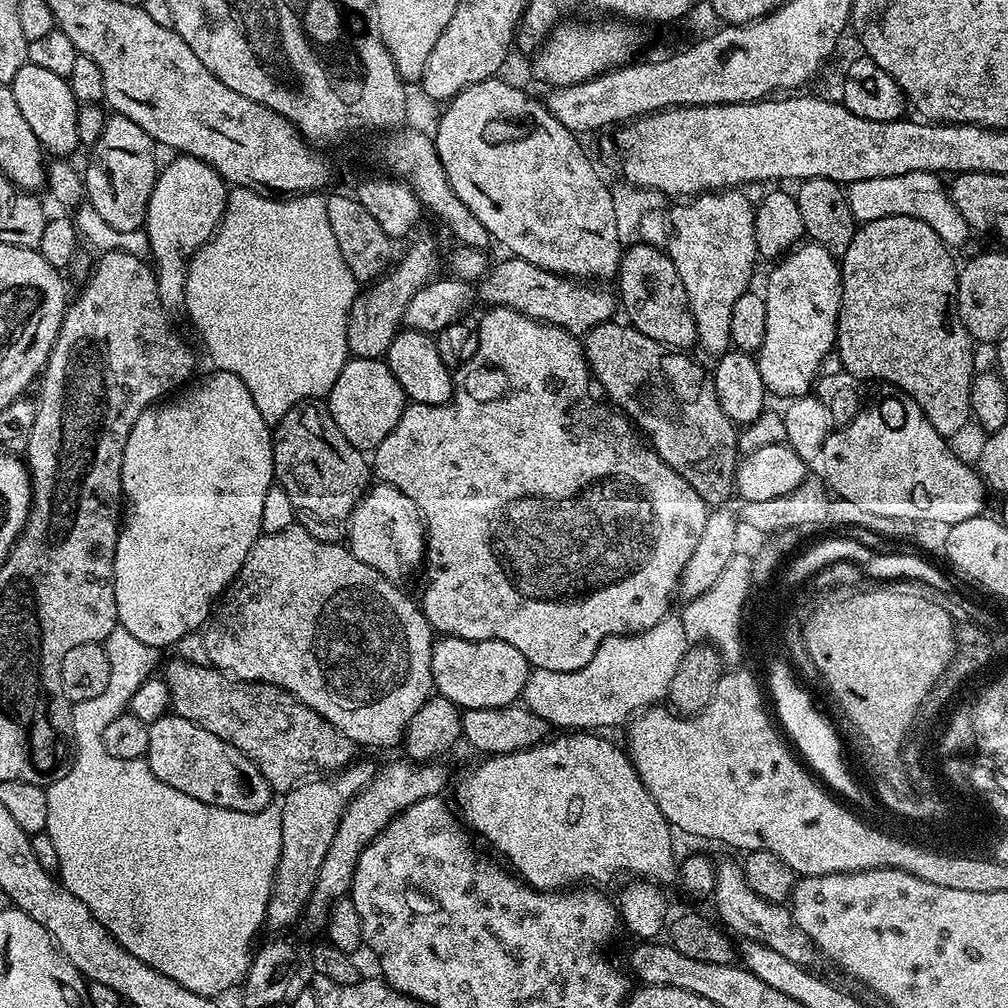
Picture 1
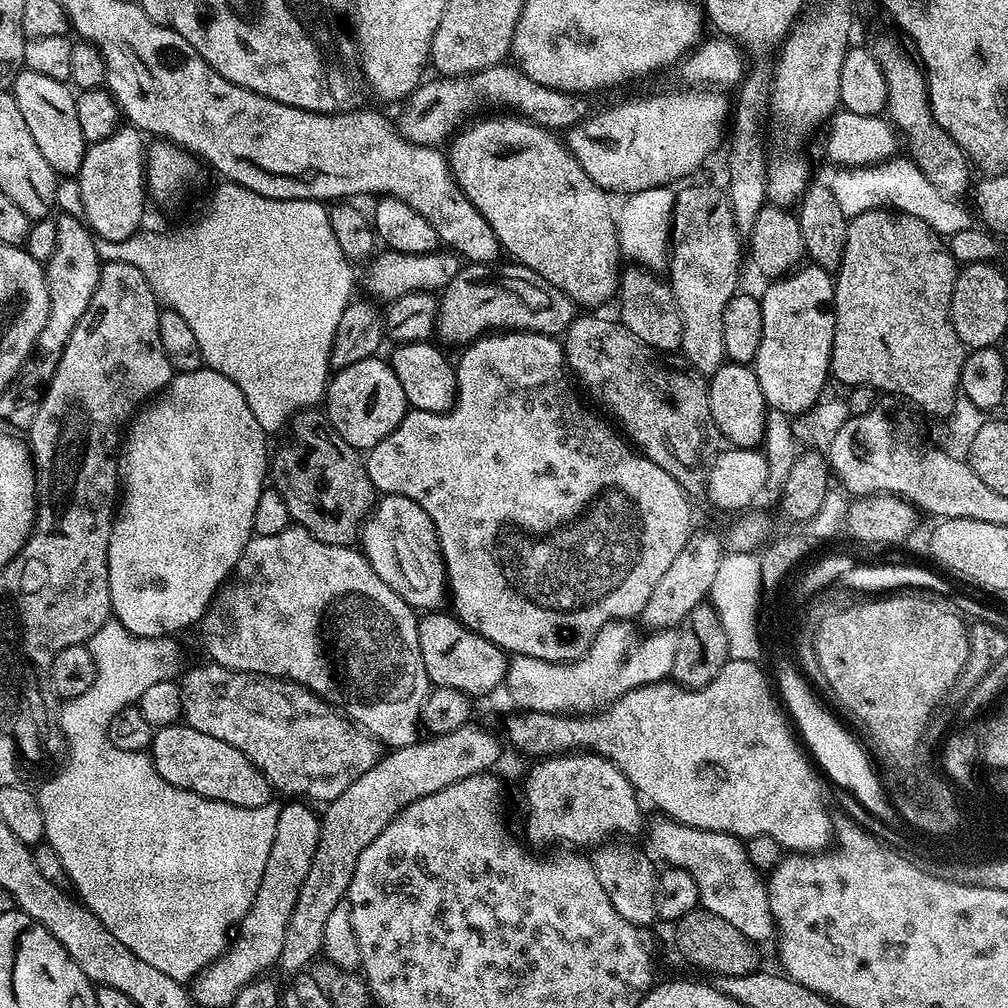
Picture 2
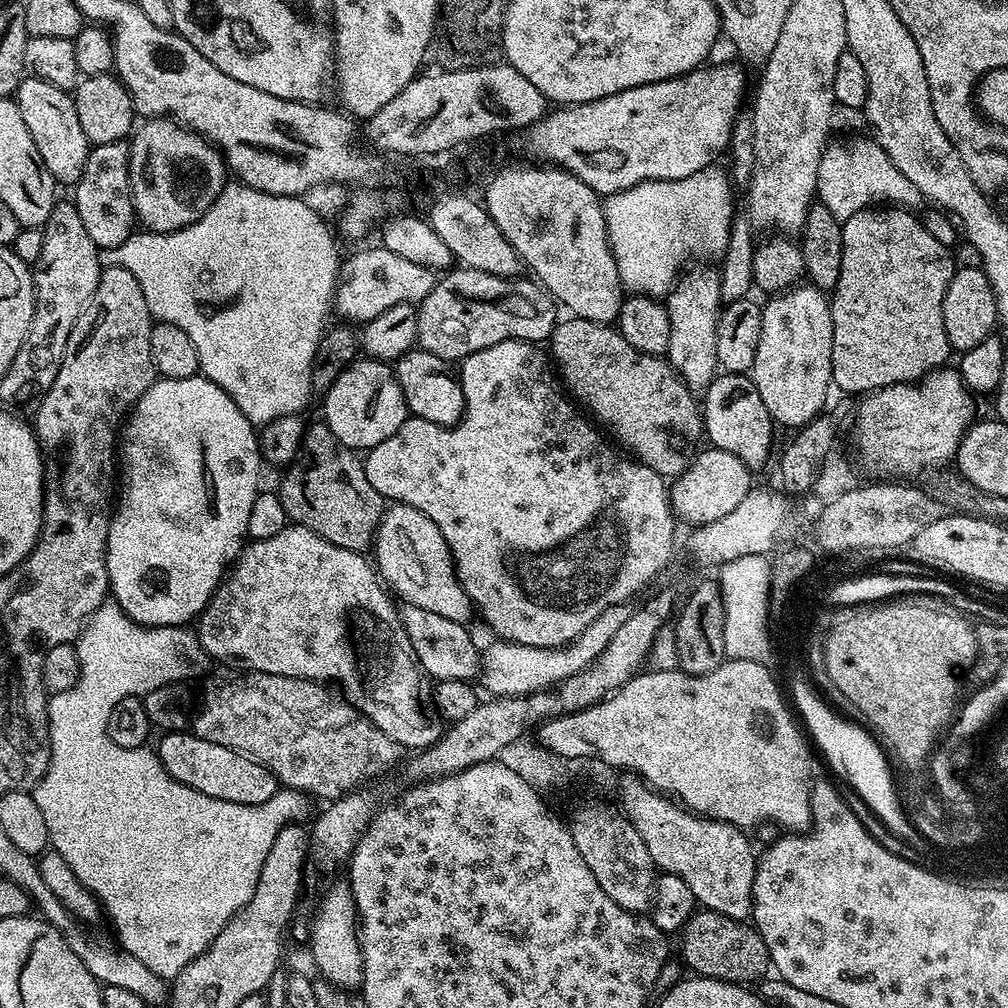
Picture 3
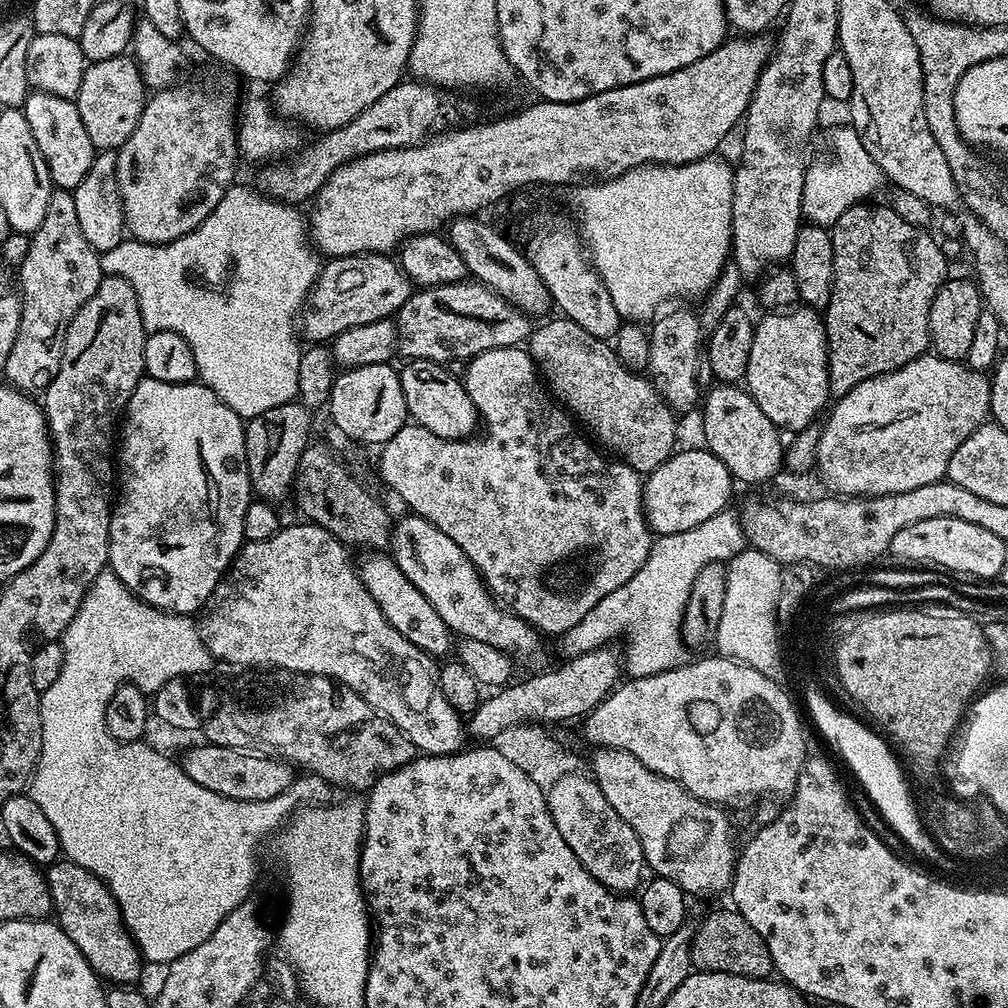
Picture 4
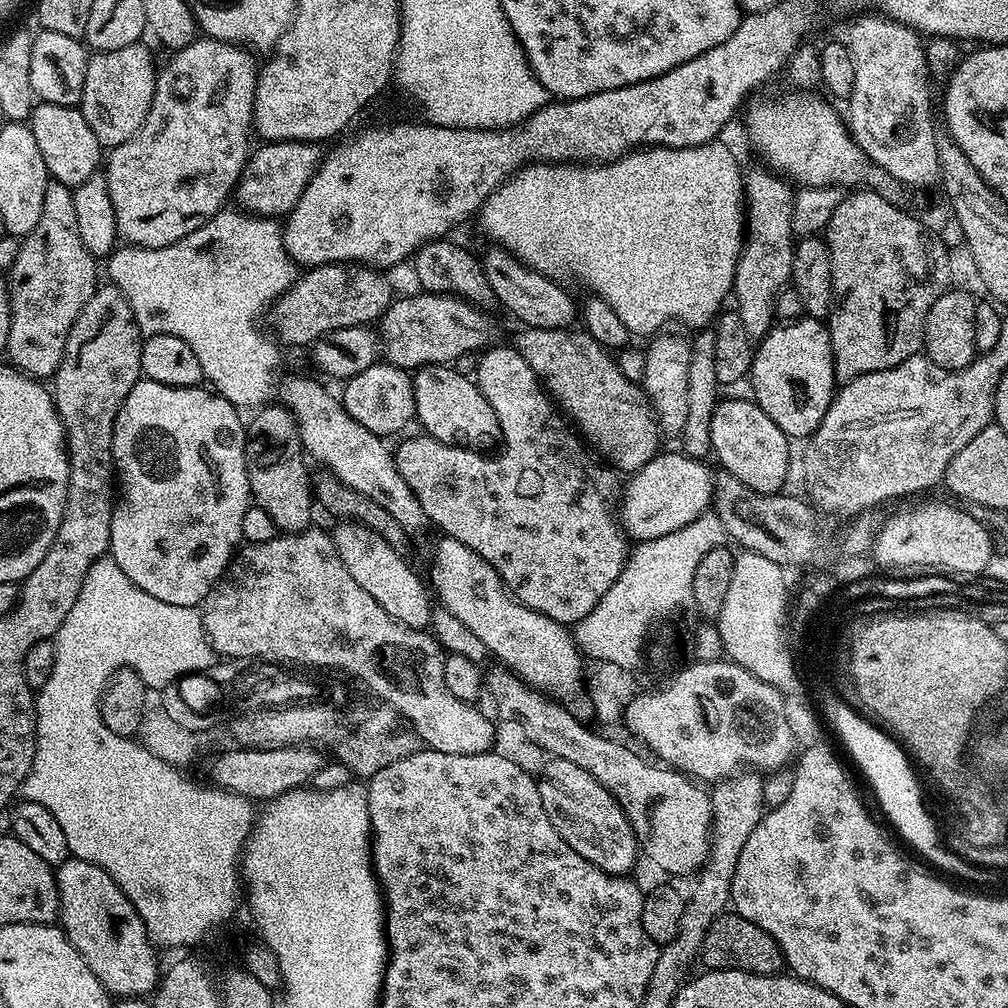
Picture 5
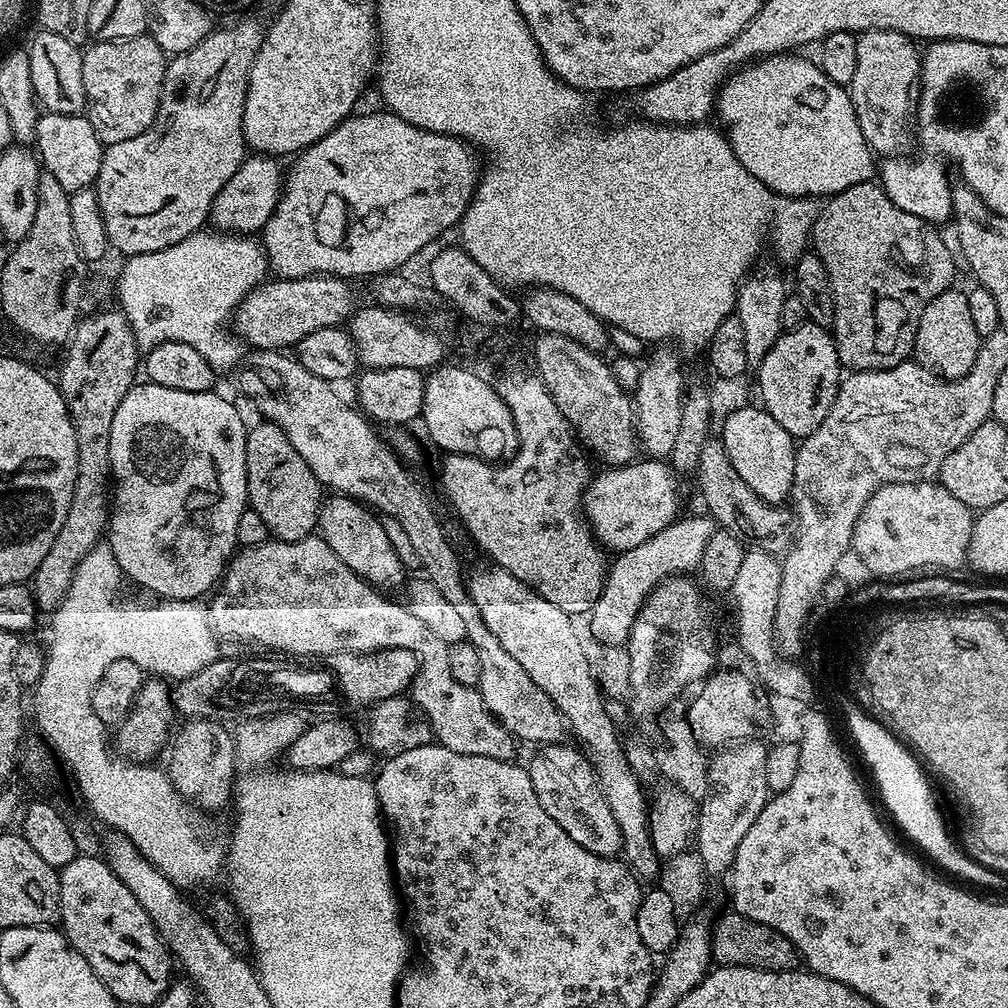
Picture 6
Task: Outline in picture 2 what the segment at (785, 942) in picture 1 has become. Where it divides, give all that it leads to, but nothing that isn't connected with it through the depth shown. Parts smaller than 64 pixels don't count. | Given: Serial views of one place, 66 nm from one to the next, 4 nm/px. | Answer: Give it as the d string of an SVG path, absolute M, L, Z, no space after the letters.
M656 819L660 820L652 824L651 851L657 857L660 855L665 860L665 865L691 873L698 882L699 907L705 908L710 914L718 914L718 918L723 918L730 922L730 926L742 930L742 934L746 934L746 938L753 942L773 939L776 936L776 923L770 910L768 889L761 873L748 857L745 841L725 832L698 830L676 820Z

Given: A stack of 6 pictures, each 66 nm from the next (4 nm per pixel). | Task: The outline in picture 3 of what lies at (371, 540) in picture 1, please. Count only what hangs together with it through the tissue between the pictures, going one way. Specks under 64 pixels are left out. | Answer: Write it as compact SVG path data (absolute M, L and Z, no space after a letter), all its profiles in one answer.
M393 503L376 527L375 552L379 579L397 597L402 596L405 603L430 610L430 614L442 614L442 618L450 618L450 622L464 624L473 616L472 600L456 576L456 564L446 546L446 538L442 538L442 530L438 530L422 510Z

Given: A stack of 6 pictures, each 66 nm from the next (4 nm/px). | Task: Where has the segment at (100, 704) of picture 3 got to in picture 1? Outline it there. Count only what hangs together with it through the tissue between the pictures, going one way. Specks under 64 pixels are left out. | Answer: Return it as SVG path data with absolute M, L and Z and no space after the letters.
M119 626L108 635L107 640L103 641L103 646L106 650L106 658L110 658L110 682L98 698L90 698L86 702L71 705L70 740L74 745L74 755L69 763L68 773L47 785L46 788L46 831L50 842L54 842L54 850L58 854L58 879L66 886L66 890L70 890L70 894L74 894L74 898L86 902L90 914L94 914L94 918L98 918L98 922L102 922L102 926L106 926L106 930L110 930L112 937L130 954L134 954L134 958L166 974L166 978L174 978L178 986L186 986L186 990L194 990L194 994L216 998L221 995L219 992L228 992L235 984L237 987L243 981L254 955L252 939L255 938L256 931L260 927L262 929L265 927L264 915L270 902L278 858L282 854L282 838L279 834L274 834L278 820L271 807L266 807L261 812L239 812L210 806L206 802L198 802L198 798L190 798L190 794L182 794L182 790L174 790L174 786L166 786L166 782L162 782L150 770L147 759L114 758L114 754L106 754L102 746L102 730L113 718L112 704L127 705L131 701L134 690L138 690L138 686L142 686L142 682L149 680L157 671L161 663L161 653L155 648L146 646L146 642L138 642L134 634L130 634L125 628Z

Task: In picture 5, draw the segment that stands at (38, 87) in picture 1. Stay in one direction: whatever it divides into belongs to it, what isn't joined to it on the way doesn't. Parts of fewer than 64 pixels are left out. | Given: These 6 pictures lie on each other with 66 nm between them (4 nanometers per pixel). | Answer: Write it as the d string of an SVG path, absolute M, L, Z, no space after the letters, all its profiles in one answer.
M37 103L31 112L30 127L34 134L34 142L38 142L42 162L46 162L46 170L55 183L64 184L67 188L75 190L101 167L100 143L98 138L94 138L94 130L90 130L79 107Z

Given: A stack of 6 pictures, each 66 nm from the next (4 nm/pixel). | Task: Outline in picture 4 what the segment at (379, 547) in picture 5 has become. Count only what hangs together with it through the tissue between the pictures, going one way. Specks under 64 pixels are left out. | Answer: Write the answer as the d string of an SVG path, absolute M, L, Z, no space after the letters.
M380 550L368 555L372 556L366 557L361 564L360 561L358 564L360 581L364 583L366 590L370 590L370 596L374 598L374 602L378 602L386 622L394 626L394 630L398 630L402 638L406 638L411 644L427 652L429 656L439 658L445 655L444 657L447 657L449 655L447 652L451 648L453 651L454 648L454 634L446 626L446 622L438 618L438 610L434 610L434 606L426 602L422 590L418 590L418 586L414 586L414 582L410 582L406 574L402 574L402 570L396 565L391 555Z

